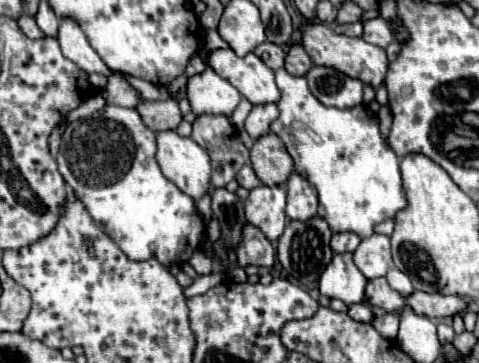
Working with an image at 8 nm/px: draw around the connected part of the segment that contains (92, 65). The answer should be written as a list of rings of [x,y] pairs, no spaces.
[[[61,17],[59,35],[57,41],[61,45],[61,51],[67,59],[71,59],[81,71],[85,73],[101,73],[109,75],[109,67],[101,61],[101,57],[95,53],[95,49],[87,43],[81,27],[71,17]]]

